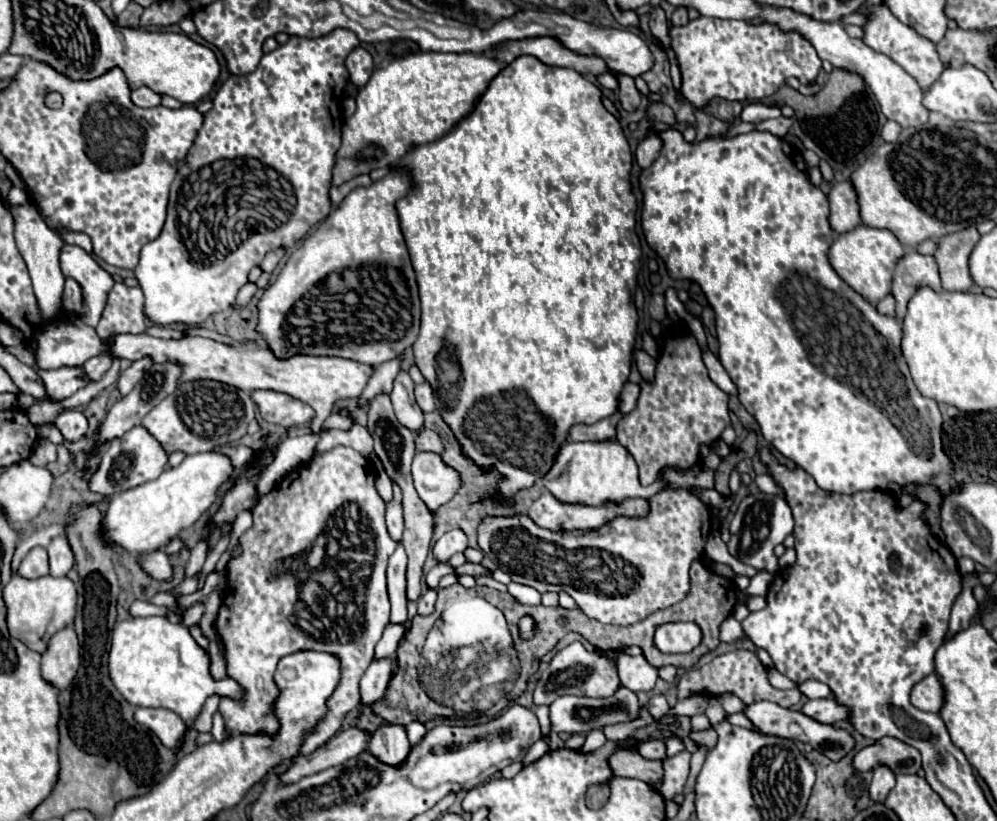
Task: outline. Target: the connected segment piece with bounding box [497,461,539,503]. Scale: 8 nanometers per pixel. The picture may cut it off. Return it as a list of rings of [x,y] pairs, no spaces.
[[[497,461],[497,471],[505,477],[505,479],[499,483],[499,491],[501,491],[501,495],[505,495],[507,503],[513,503],[513,495],[515,495],[519,489],[531,487],[533,483],[539,481],[539,477],[529,477],[529,471],[527,471],[527,469],[515,467],[515,465],[507,463],[507,461]]]

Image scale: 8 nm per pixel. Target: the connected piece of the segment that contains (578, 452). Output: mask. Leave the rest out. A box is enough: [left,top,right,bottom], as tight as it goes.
[543,441,667,505]

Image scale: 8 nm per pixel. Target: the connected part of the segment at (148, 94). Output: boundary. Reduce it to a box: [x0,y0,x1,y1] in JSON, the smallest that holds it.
[131,87,161,107]

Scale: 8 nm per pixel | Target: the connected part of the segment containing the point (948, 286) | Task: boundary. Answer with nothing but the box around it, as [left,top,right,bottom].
[933,227,981,291]

